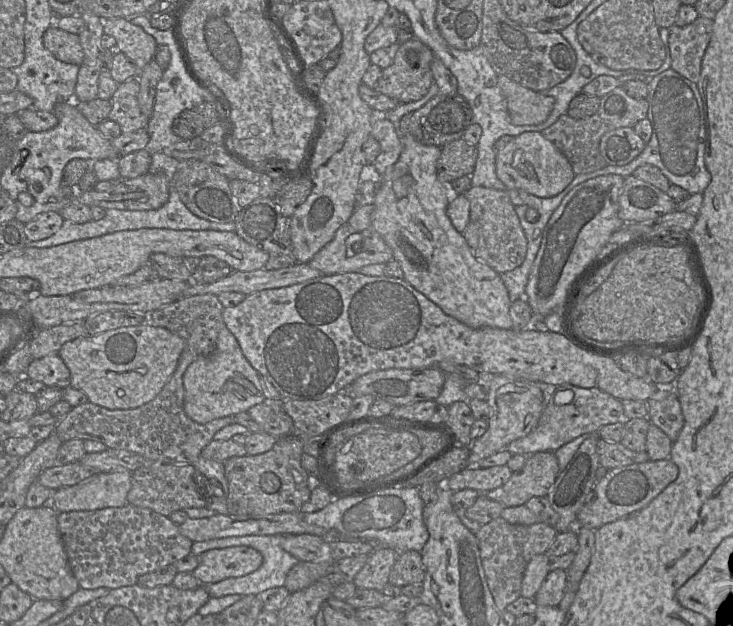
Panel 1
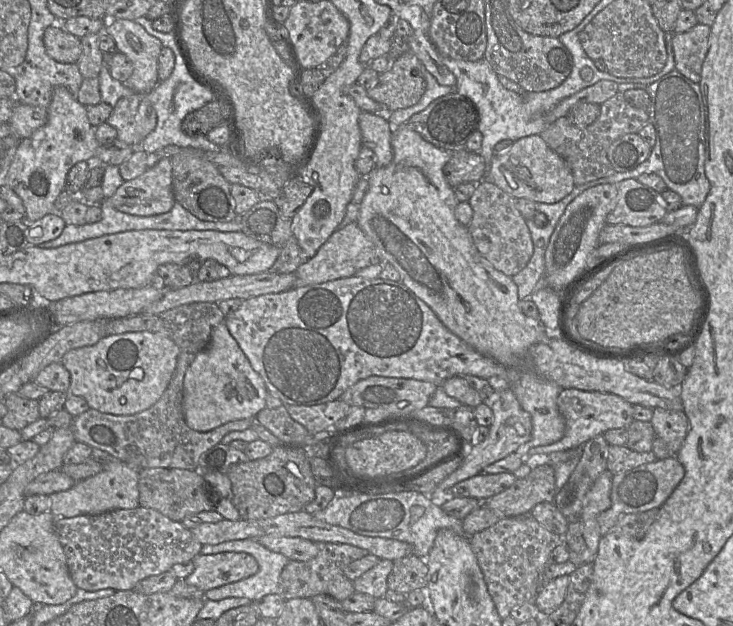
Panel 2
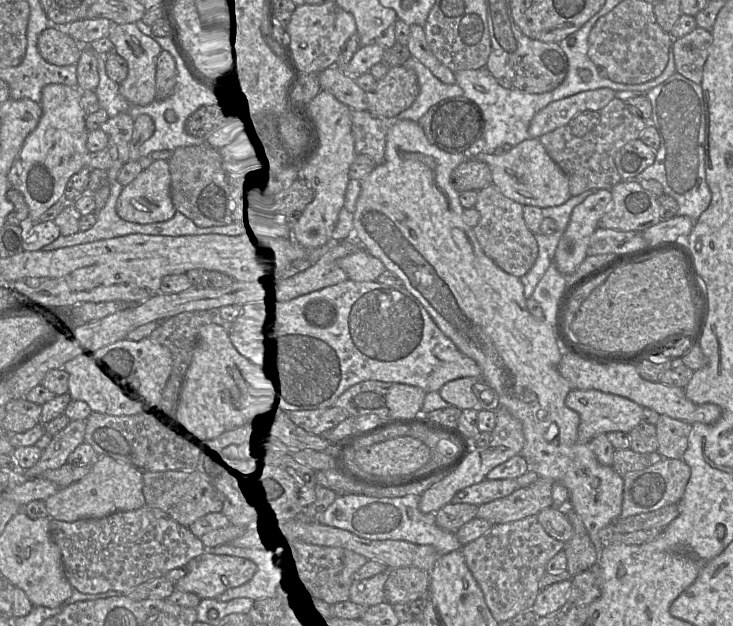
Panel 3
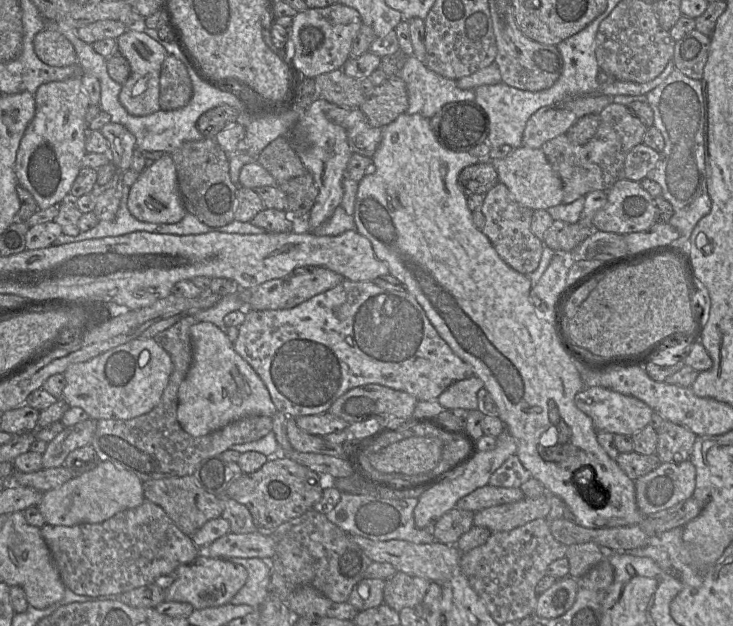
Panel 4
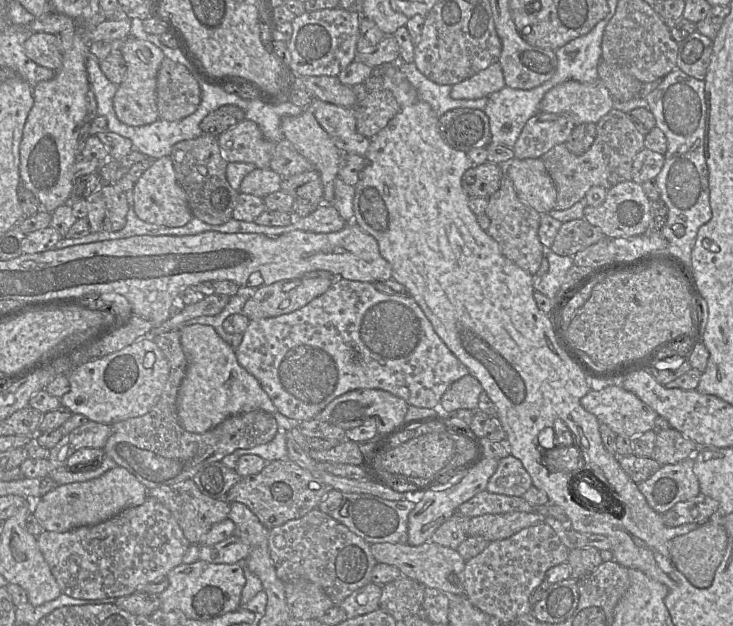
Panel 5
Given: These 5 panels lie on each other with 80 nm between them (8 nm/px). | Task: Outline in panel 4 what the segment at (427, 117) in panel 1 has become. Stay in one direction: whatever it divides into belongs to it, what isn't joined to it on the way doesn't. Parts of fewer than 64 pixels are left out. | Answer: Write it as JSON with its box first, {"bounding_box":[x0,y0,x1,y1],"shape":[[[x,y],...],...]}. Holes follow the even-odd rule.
{"bounding_box":[429,101,488,152],"shape":[[[475,101],[448,103],[429,121],[438,142],[454,152],[468,152],[488,137],[488,116]]]}

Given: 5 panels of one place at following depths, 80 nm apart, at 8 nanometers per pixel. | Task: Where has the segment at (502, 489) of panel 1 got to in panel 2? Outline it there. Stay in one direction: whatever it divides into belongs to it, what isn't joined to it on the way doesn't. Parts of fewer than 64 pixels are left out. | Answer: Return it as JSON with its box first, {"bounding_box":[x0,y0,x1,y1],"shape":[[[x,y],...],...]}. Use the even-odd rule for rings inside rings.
{"bounding_box":[480,463,556,518],"shape":[[[534,463],[525,478],[516,479],[513,485],[480,505],[499,511],[504,518],[530,515],[532,509],[542,502],[553,502],[556,494],[555,469],[547,463]]]}

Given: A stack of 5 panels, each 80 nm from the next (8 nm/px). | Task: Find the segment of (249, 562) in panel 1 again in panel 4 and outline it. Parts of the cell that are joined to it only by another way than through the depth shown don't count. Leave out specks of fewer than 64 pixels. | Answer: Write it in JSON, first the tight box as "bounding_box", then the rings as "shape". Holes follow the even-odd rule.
{"bounding_box":[165,555,247,609],"shape":[[[198,555],[189,564],[180,565],[175,571],[177,575],[173,584],[166,589],[165,602],[186,602],[194,609],[204,609],[230,604],[231,599],[244,586],[247,580],[246,569],[232,561]]]}

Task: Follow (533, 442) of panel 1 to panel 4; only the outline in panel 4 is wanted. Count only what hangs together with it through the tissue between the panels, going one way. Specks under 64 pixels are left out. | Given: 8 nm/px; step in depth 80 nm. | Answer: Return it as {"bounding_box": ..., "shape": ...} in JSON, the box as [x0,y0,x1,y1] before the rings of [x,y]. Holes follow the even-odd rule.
{"bounding_box":[574,386,654,436],"shape":[[[601,386],[584,387],[574,401],[592,419],[596,432],[633,436],[649,424],[654,412],[638,398]]]}

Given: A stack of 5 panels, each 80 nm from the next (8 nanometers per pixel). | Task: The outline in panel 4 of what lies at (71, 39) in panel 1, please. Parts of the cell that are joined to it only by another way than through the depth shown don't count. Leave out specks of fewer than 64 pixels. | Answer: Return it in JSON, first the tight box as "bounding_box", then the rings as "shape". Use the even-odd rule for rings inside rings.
{"bounding_box":[34,30,78,67],"shape":[[[56,30],[40,31],[34,38],[34,51],[37,57],[49,66],[67,67],[78,63],[74,46]]]}

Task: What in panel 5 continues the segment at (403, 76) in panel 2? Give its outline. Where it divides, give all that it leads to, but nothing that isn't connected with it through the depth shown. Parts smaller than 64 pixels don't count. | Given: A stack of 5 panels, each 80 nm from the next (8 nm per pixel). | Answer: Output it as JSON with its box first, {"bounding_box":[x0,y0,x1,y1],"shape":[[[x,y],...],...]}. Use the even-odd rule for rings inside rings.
{"bounding_box":[351,89,400,139],"shape":[[[387,89],[372,91],[351,108],[357,132],[369,139],[382,130],[400,111],[400,105]]]}

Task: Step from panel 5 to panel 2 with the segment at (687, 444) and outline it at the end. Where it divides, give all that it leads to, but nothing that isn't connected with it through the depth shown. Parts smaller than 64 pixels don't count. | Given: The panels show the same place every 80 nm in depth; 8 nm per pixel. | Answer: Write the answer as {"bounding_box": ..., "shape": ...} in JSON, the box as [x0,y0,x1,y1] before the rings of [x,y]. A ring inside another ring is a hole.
{"bounding_box":[651,408,689,455],"shape":[[[652,408],[651,424],[655,434],[663,439],[672,455],[681,448],[689,430],[689,420],[683,410],[671,411],[664,408]]]}

